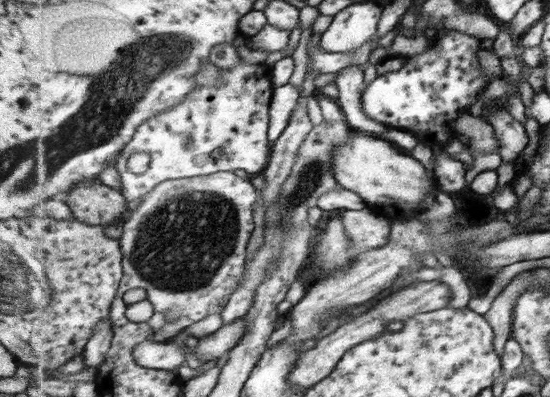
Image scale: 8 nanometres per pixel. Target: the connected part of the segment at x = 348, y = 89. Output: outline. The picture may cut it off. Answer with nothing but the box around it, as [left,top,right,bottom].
[334,65,390,135]

